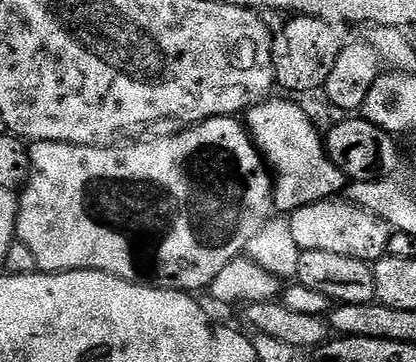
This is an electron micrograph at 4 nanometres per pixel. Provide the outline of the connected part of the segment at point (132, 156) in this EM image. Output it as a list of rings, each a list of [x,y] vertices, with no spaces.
[[[232,116],[227,118],[208,118],[204,122],[198,122],[181,129],[180,133],[169,138],[161,136],[151,140],[140,140],[135,144],[121,145],[119,148],[115,145],[103,146],[102,148],[90,148],[89,146],[75,146],[74,144],[62,144],[61,142],[33,142],[28,152],[28,164],[30,167],[28,180],[18,198],[16,238],[22,244],[26,244],[26,248],[30,248],[30,252],[34,252],[34,256],[40,265],[40,270],[50,274],[64,274],[68,270],[97,270],[98,272],[106,272],[110,276],[121,278],[127,282],[137,282],[139,286],[151,286],[155,284],[157,287],[166,290],[182,290],[185,292],[197,292],[196,290],[207,291],[212,285],[214,276],[218,276],[218,272],[222,272],[222,268],[226,268],[226,264],[230,264],[230,260],[241,257],[247,251],[248,242],[254,236],[254,232],[258,232],[258,228],[264,226],[264,223],[268,221],[274,210],[274,203],[272,201],[272,191],[274,189],[273,175],[270,173],[269,167],[266,165],[260,151],[256,149],[256,144],[252,141],[252,136],[248,133],[245,123]]]

